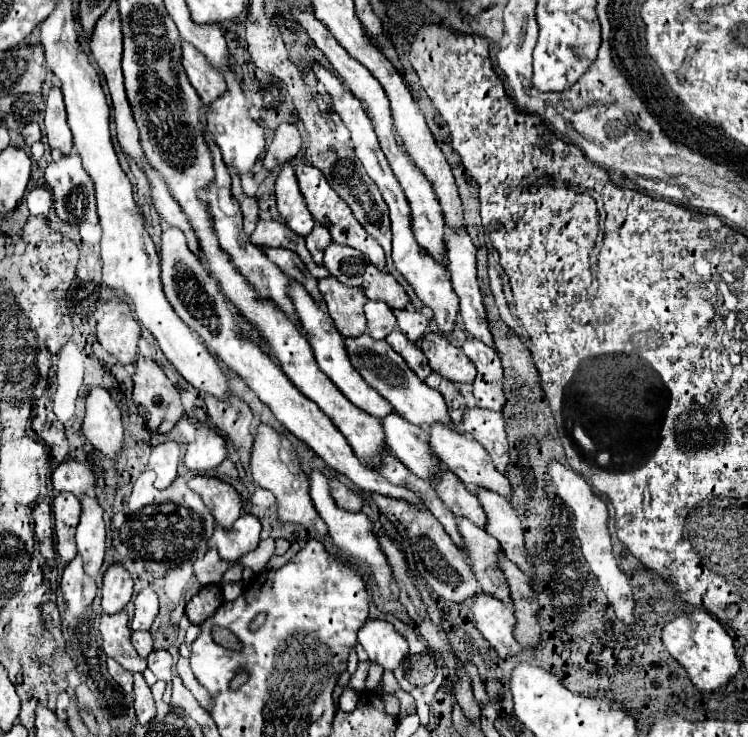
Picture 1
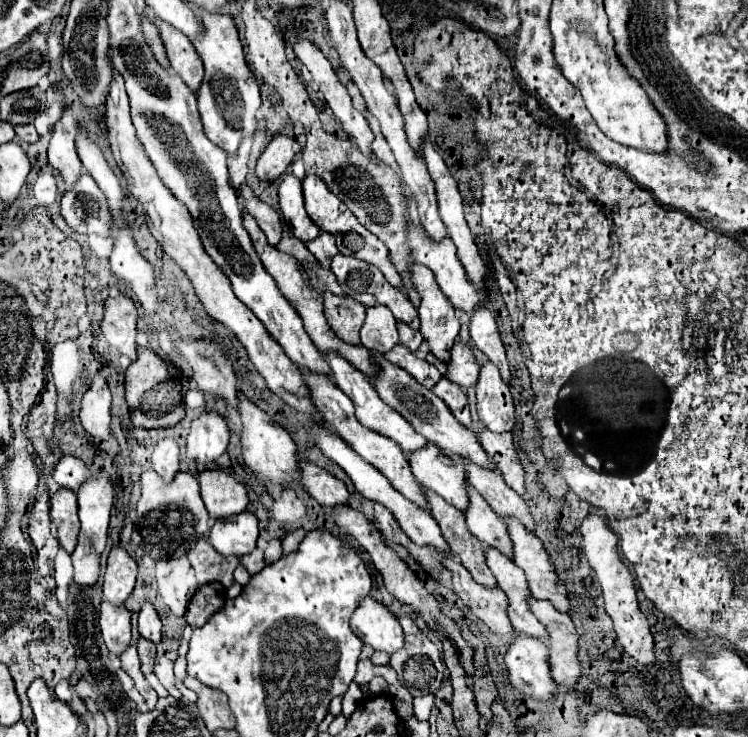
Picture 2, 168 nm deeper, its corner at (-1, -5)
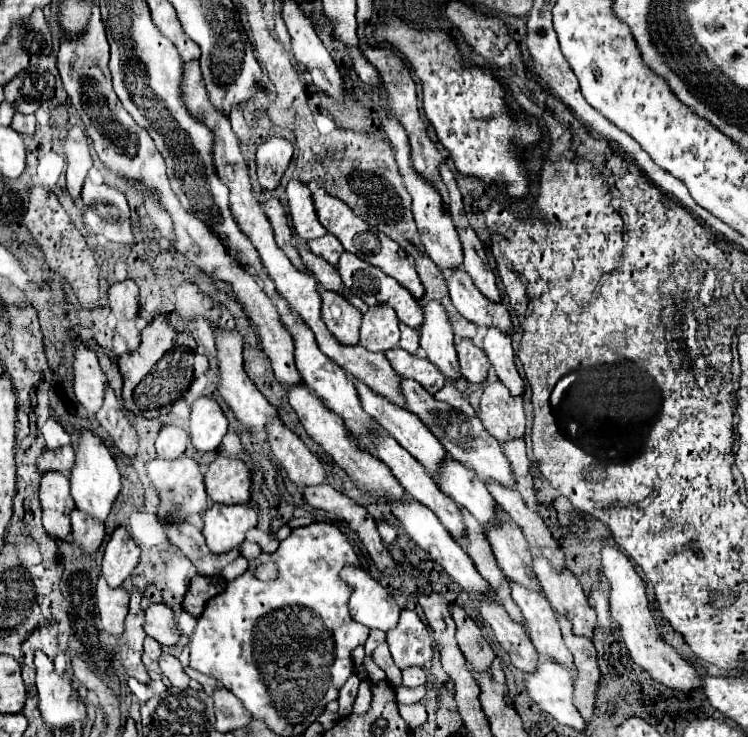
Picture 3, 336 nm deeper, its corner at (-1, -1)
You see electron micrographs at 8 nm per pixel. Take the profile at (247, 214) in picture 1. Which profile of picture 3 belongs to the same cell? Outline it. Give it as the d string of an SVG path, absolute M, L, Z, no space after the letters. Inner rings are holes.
M270 199L270 201L262 203L262 209L266 211L266 215L268 215L270 223L272 223L278 247L288 255L288 259L292 261L292 265L298 271L306 271L298 249L292 245L292 229L290 229L290 223L288 223L288 217L286 217L286 211L284 211L282 203L278 199Z

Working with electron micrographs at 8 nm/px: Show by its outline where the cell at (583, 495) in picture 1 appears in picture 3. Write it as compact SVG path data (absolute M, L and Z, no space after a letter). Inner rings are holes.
M602 547L602 565L604 565L604 573L612 585L610 611L612 611L612 617L620 625L620 633L622 633L622 639L624 639L628 651L630 651L630 657L640 667L644 667L654 681L658 681L670 689L676 689L676 691L698 689L700 687L700 675L696 673L694 665L688 663L686 659L682 659L676 653L676 649L672 649L660 637L656 623L654 623L654 617L652 617L650 607L648 607L644 581L638 577L638 573L634 571L628 557L624 557L624 553L620 553L614 547Z

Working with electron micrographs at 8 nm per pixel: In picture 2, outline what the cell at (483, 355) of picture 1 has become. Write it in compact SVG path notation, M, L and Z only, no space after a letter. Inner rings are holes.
M480 359L480 377L476 383L478 419L492 431L512 431L514 403L508 383L502 381L498 367L490 359Z

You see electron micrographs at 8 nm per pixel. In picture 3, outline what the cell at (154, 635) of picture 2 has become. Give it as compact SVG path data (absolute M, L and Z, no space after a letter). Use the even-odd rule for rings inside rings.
M152 603L146 607L144 631L148 637L156 639L160 645L176 645L180 639L172 609L162 603Z

